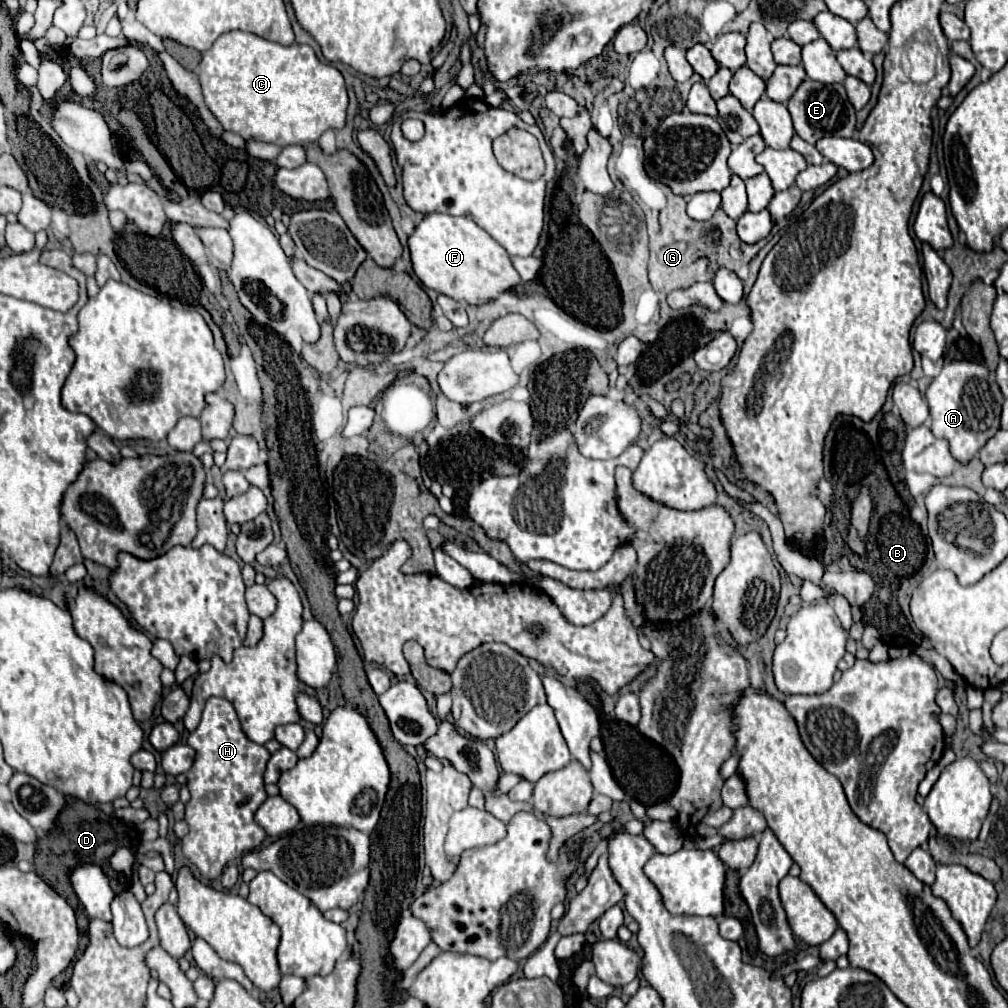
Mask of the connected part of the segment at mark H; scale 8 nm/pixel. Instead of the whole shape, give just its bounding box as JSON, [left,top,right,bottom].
[182,697,270,879]

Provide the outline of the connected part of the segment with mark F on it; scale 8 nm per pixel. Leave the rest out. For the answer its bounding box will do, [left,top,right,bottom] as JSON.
[408,213,520,305]

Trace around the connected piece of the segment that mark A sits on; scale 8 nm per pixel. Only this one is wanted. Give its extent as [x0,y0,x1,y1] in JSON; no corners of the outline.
[926,361,1004,463]

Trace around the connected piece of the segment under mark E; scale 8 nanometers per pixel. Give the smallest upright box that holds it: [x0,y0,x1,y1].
[788,79,856,145]

